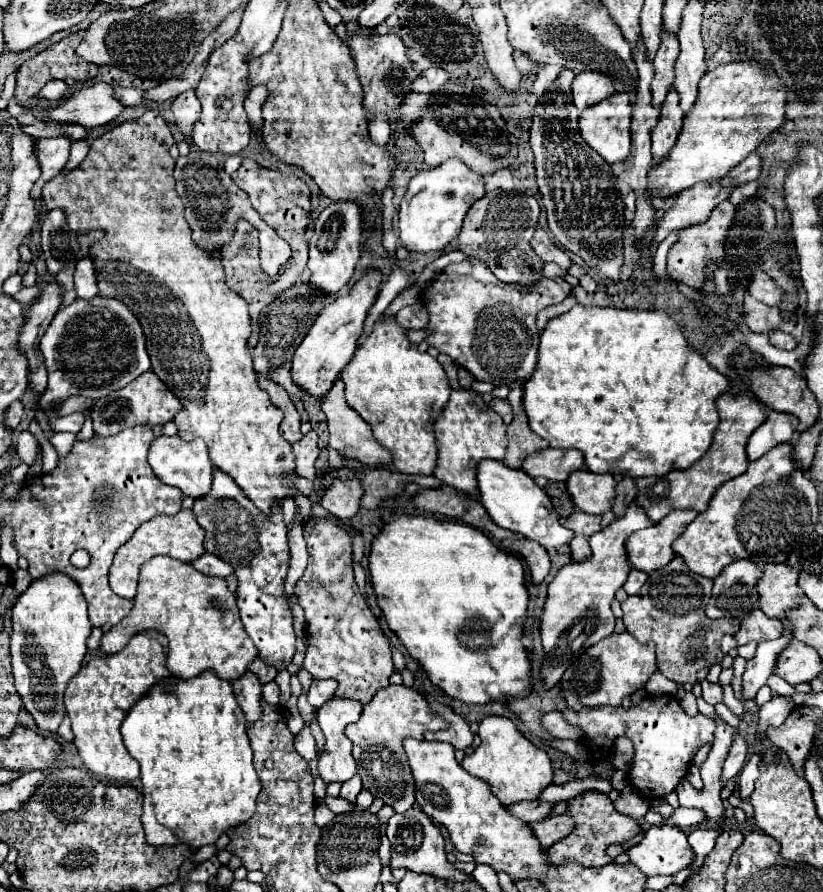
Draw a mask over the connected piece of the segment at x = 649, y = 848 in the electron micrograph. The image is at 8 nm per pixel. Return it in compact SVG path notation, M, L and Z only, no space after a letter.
M653 826L637 846L627 850L629 858L645 876L677 874L693 864L693 850L687 834L673 826Z

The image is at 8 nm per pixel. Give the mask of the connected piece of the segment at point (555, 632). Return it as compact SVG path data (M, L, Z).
M629 506L623 518L613 520L607 528L589 538L593 556L587 562L573 562L563 566L549 584L543 614L539 618L539 632L545 654L541 664L541 680L545 690L559 684L563 672L581 656L581 652L613 634L615 616L611 612L611 602L629 574L629 564L625 562L623 548L625 538L649 526L653 526L653 522L645 518L645 510L641 510L639 506Z

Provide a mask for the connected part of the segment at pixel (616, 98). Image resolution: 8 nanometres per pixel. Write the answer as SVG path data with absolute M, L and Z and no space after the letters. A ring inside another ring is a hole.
M617 92L611 98L599 102L597 106L587 108L585 112L579 114L579 132L585 138L589 146L595 146L595 150L606 162L617 162L625 160L631 152L631 98L625 92ZM595 132L595 136L593 136ZM603 134L603 136L601 136Z

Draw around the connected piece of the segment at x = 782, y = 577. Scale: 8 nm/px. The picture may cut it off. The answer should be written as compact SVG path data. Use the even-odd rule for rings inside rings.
M767 564L763 576L757 580L759 606L769 618L783 618L783 614L805 600L805 592L797 586L797 570L789 564Z

